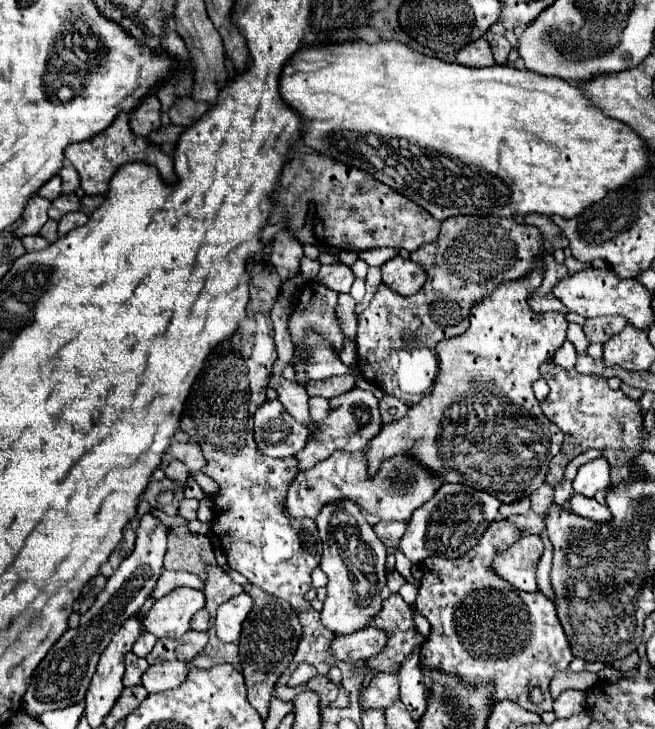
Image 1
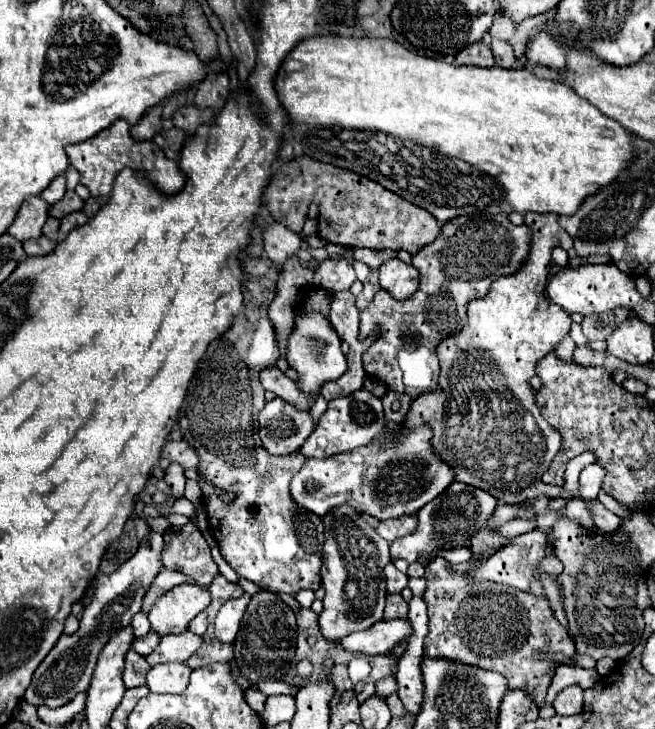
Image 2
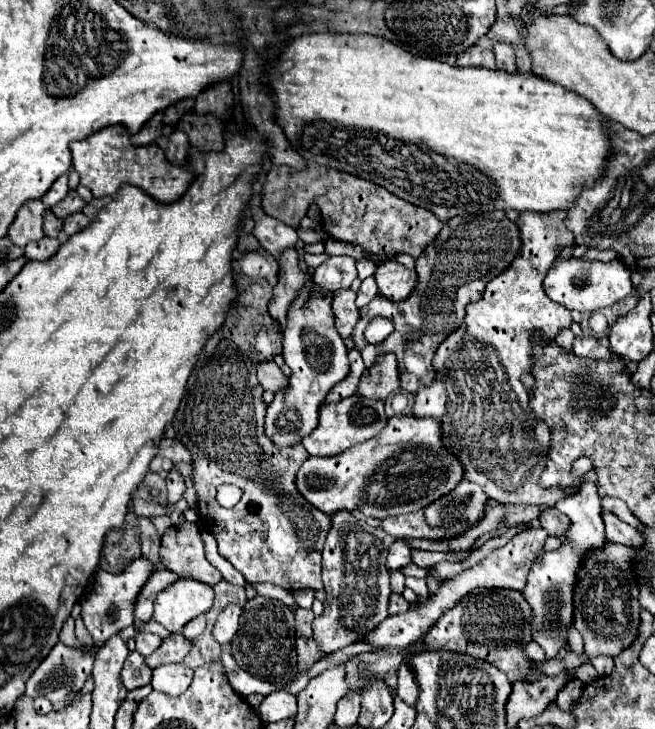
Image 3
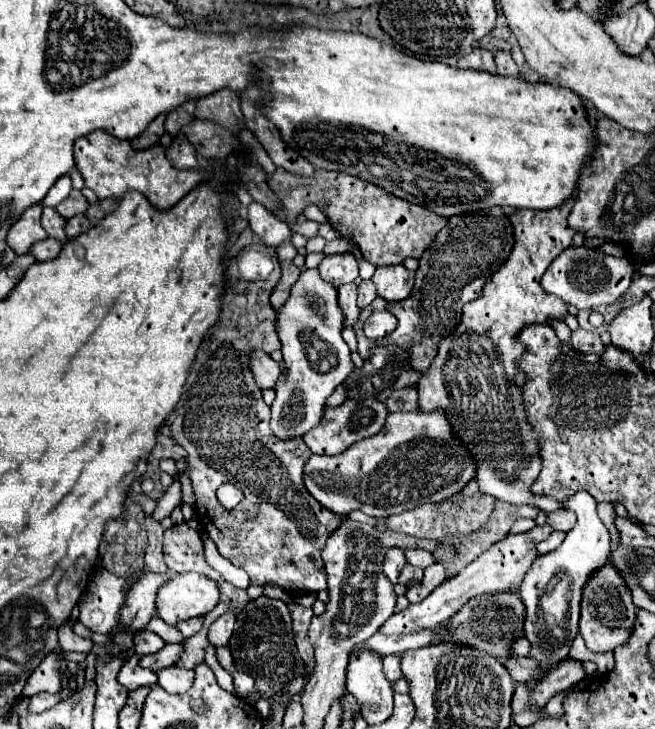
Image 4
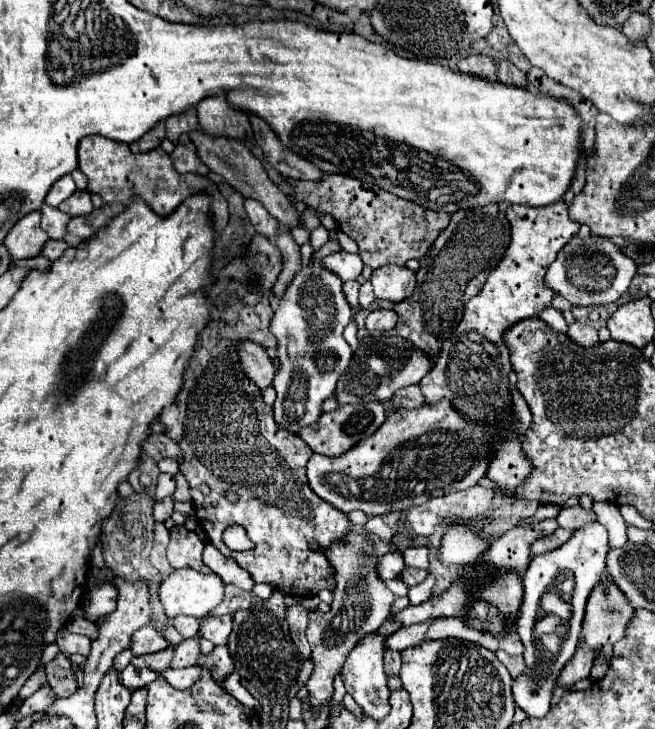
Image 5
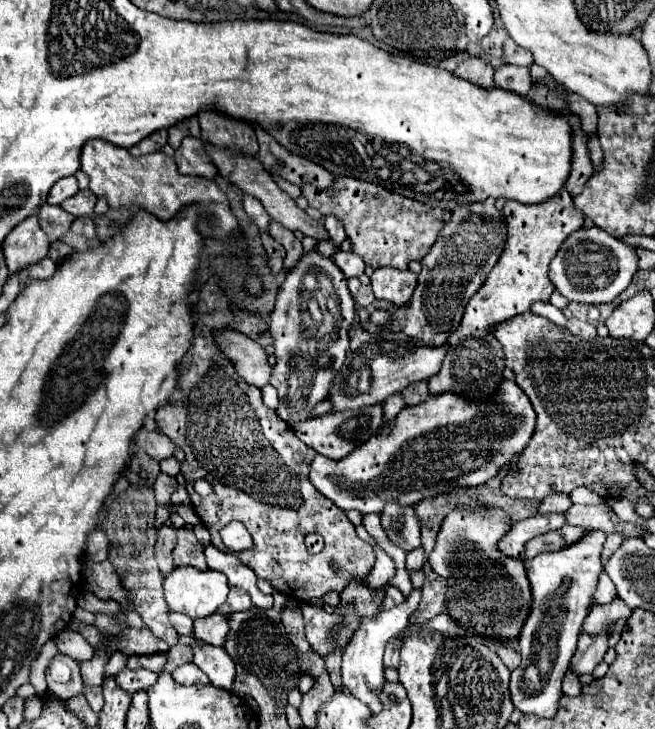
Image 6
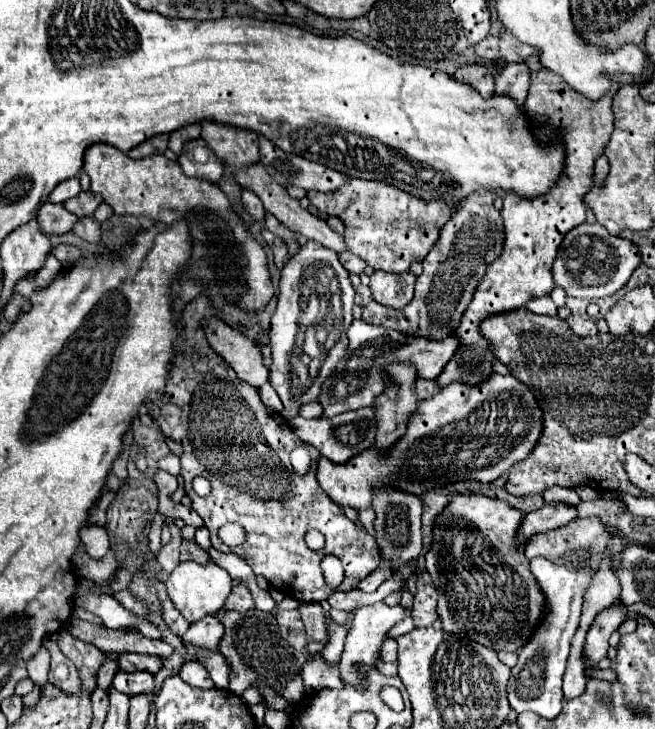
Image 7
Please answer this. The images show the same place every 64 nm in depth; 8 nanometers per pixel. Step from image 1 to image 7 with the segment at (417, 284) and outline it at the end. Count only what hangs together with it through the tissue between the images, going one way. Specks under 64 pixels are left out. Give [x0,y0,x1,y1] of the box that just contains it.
[370,270,416,308]

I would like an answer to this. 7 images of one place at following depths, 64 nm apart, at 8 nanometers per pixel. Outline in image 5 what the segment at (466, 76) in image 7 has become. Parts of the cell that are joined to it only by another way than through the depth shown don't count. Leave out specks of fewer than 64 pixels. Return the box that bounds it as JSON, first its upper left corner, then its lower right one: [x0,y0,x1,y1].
[458,54,496,80]

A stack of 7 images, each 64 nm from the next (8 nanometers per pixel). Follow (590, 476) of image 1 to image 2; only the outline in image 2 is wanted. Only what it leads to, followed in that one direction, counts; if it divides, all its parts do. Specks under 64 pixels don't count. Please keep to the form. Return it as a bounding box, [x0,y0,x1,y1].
[578,462,606,498]

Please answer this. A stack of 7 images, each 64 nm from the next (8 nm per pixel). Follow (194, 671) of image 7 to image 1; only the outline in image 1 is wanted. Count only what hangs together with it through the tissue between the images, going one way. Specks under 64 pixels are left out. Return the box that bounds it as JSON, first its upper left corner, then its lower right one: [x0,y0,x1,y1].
[142,662,188,694]

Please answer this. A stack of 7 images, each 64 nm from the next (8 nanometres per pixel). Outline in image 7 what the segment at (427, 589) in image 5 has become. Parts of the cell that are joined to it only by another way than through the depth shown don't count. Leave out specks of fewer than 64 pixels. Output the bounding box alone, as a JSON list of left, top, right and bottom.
[340,602,406,690]

